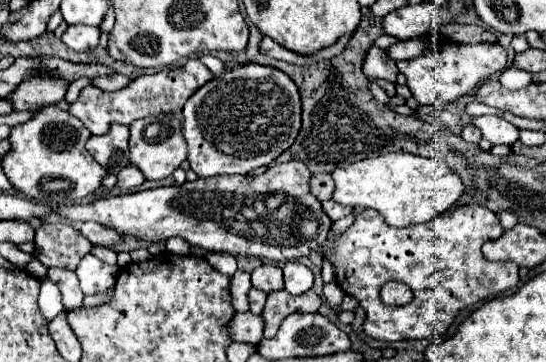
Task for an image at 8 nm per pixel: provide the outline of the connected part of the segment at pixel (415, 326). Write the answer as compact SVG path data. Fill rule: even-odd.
M460 205L460 207L452 207L450 211L436 215L434 219L430 219L428 223L420 223L420 225L410 225L410 227L390 227L374 209L366 209L362 211L356 221L352 223L352 227L348 227L348 231L340 237L328 237L328 245L324 249L324 255L328 255L328 259L334 263L336 267L336 283L340 285L340 289L348 295L352 295L354 299L358 299L360 307L366 311L366 319L364 319L364 331L366 335L374 337L374 339L382 339L382 341L402 341L402 339L426 339L426 337L442 337L446 335L448 327L452 325L454 317L458 315L460 309L470 307L482 299L494 297L498 293L504 293L508 289L514 289L518 285L518 265L516 263L492 263L486 261L480 247L486 241L498 239L502 235L502 225L498 221L498 217L482 207L482 205ZM386 281L402 281L406 283L412 293L414 299L404 305L404 307L392 307L392 305L384 305L378 291L382 289L382 285Z

